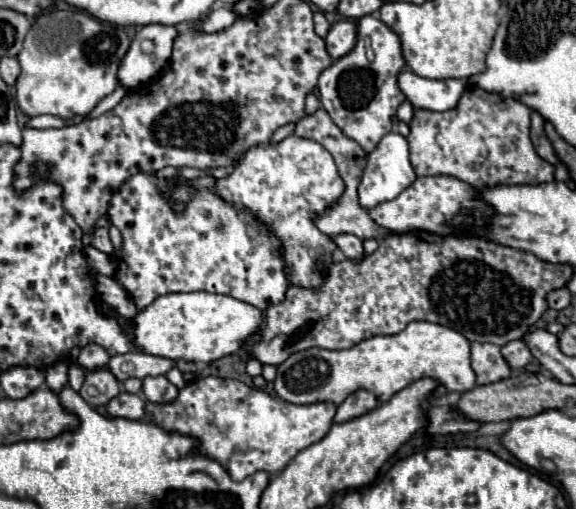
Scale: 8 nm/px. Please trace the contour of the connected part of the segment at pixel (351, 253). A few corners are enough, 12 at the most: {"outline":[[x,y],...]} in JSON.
{"outline":[[336,235],[336,247],[352,261],[364,257],[362,239]]}

